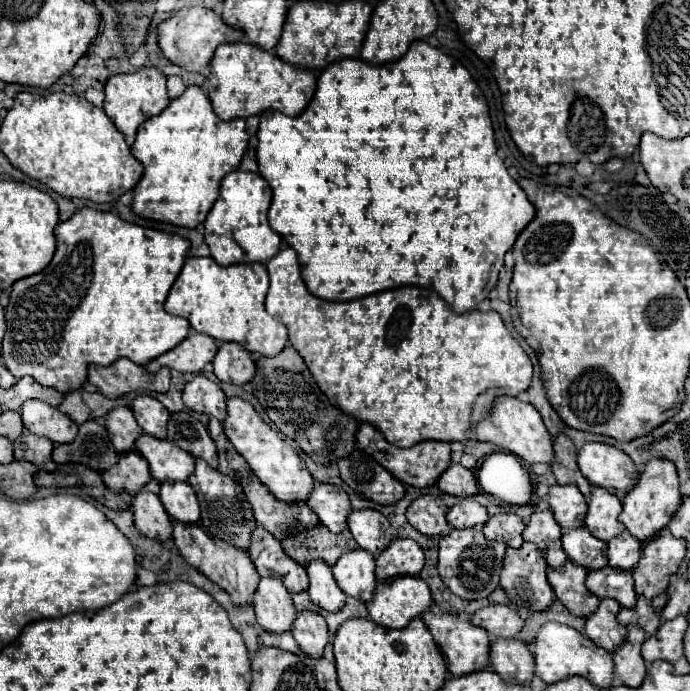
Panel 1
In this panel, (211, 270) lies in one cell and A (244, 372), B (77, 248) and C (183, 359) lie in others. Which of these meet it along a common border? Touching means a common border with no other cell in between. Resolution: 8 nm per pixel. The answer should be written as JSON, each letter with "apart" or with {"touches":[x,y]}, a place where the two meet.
{"A":{"touches":[239,345]},"B":{"touches":[169,292]},"C":{"touches":[207,335]}}

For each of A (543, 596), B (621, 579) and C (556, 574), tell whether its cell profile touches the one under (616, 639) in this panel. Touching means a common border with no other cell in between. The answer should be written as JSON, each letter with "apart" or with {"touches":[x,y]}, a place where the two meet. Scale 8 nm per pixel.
{"A":"apart","B":{"touches":[613,599]},"C":{"touches":[595,610]}}

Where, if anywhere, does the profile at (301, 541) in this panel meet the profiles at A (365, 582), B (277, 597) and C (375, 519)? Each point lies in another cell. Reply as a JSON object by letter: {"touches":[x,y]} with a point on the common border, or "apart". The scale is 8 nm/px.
{"A":{"touches":[341,555]},"B":"apart","C":{"touches":[352,536]}}

